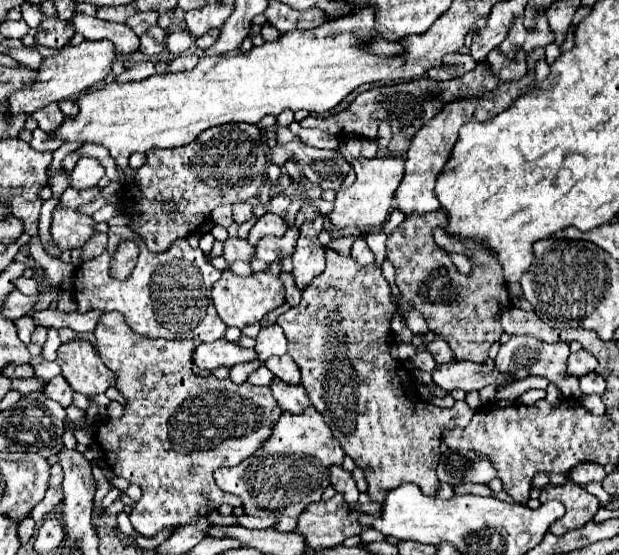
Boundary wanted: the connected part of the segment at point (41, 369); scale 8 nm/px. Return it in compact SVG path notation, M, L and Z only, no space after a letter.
M43 361L42 363L33 366L33 369L35 376L46 382L61 373L61 368L55 361Z

